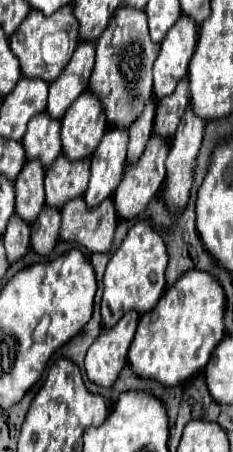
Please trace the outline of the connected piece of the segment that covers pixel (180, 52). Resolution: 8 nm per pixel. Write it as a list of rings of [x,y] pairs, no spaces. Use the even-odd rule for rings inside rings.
[[[182,16],[164,36],[160,54],[154,62],[154,96],[160,100],[174,92],[176,84],[186,76],[190,56],[196,48],[196,26]]]

